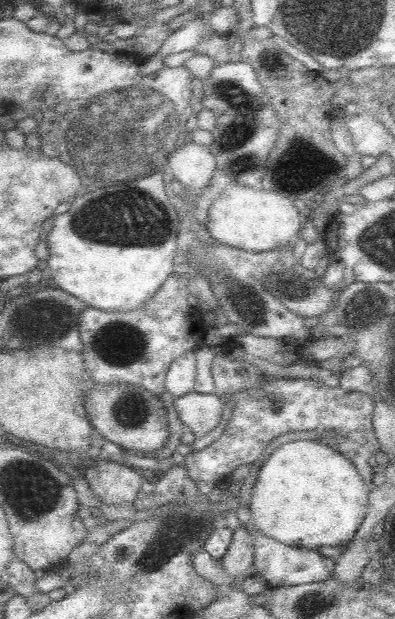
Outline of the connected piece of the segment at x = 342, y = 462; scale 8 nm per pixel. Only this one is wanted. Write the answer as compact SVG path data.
M299 440L281 444L271 455L264 457L258 473L250 498L250 518L261 537L272 538L287 546L317 551L321 546L347 544L365 518L369 494L366 482L351 460L325 442L319 444L311 440Z

